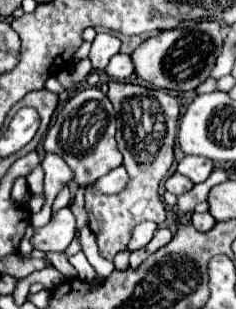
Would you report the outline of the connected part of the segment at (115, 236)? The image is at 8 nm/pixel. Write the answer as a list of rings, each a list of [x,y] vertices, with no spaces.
[[[110,82],[108,98],[116,110],[116,142],[124,154],[124,168],[130,176],[126,188],[114,196],[86,190],[88,226],[96,236],[100,256],[112,260],[118,252],[126,250],[130,232],[136,224],[152,220],[162,224],[166,220],[166,208],[158,194],[160,180],[168,174],[174,162],[174,138],[178,128],[180,104],[166,90],[150,90],[126,82]]]

